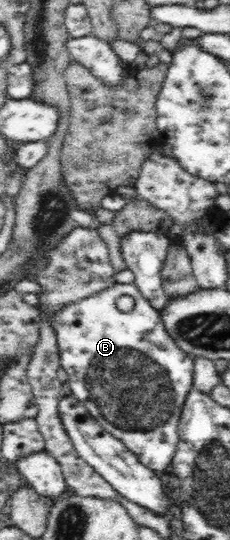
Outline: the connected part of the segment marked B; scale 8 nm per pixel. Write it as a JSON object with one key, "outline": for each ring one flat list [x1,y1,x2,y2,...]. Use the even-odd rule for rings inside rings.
{"outline":[[119,284,110,286,108,289,101,290,99,293,88,296,80,302,74,302,74,304,68,305,62,310,56,310,56,314,50,318,50,323,56,333,57,345,59,348,59,363,62,369,68,373,68,379,70,383,70,389,72,389,72,395,76,400,80,401,84,408,86,408,89,415,96,419,96,422,103,426,105,431,108,431,114,438,121,440,126,448,134,453,139,461,144,463,150,470,154,470,157,474,162,474,168,466,172,464,174,458,179,434,177,433,177,426,181,417,181,410,186,400,188,392,193,388,193,373,194,373,194,358,186,355,180,347,174,342,171,335,165,329,164,323,158,311,156,311,151,303,142,296,142,293,138,290,135,284],[127,294,132,297,136,302,134,309,131,312,121,312,116,306,118,298]]}

